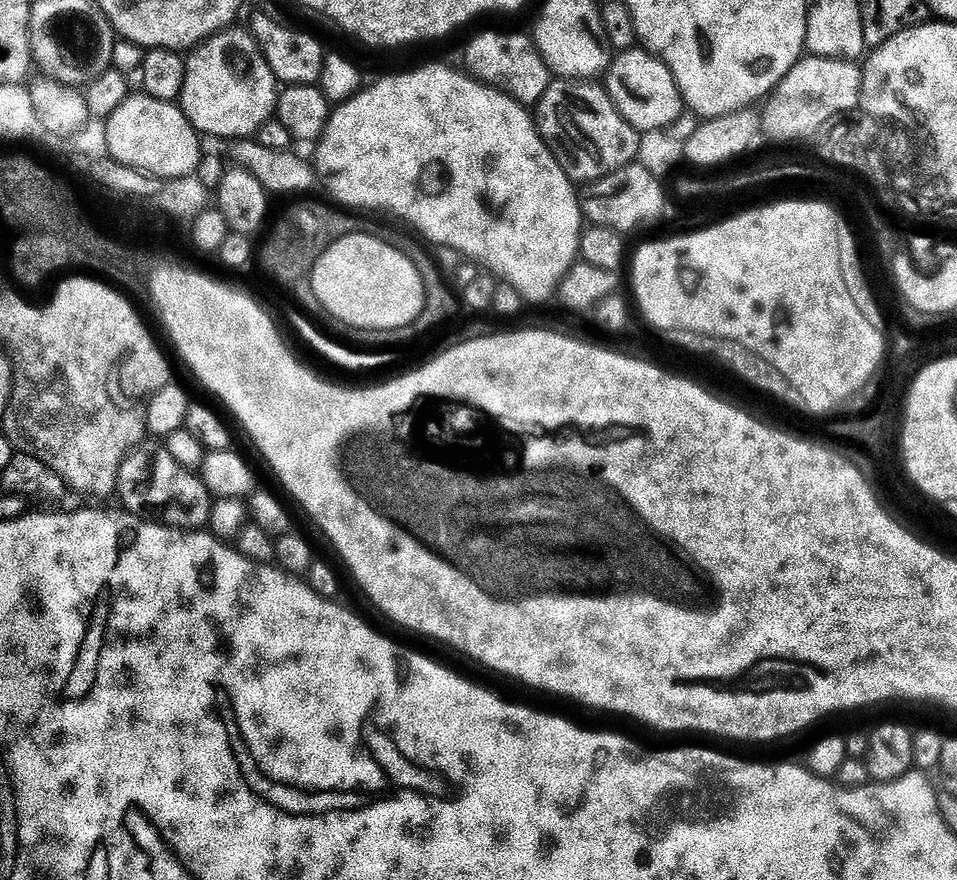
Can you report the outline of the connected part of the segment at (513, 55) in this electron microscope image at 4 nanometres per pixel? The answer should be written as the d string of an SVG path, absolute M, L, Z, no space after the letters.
M480 32L468 44L464 52L464 64L467 75L473 80L479 80L487 88L496 88L499 92L505 92L510 98L517 100L525 106L539 104L542 94L546 94L550 83L550 73L542 54L536 49L531 35L523 36L520 32Z

